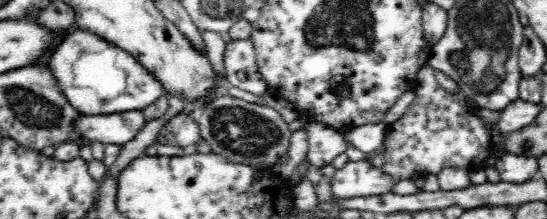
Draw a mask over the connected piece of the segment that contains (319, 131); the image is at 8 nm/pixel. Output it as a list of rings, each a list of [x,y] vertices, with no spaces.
[[[301,116],[295,118],[309,135],[309,156],[311,164],[317,167],[329,166],[333,159],[345,152],[346,139],[343,132],[323,123],[307,120]]]

